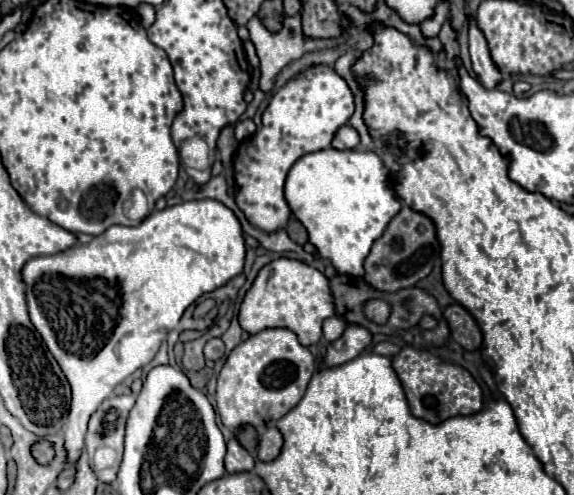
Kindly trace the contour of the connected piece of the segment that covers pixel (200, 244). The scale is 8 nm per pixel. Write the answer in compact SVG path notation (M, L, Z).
M191 200L191 202L181 202L181 204L175 204L171 208L165 208L165 210L153 210L139 226L111 226L109 230L105 230L103 234L95 236L89 244L83 244L83 246L71 246L63 252L57 252L57 254L51 254L51 256L35 256L31 260L25 262L25 266L21 268L21 280L25 284L25 298L27 298L27 310L29 310L29 318L35 326L35 330L41 334L43 342L47 344L49 352L55 356L55 360L59 362L63 374L67 376L69 380L69 386L71 386L71 412L69 412L69 420L63 428L63 434L65 434L65 448L69 452L69 462L75 464L75 460L79 458L81 450L83 450L83 436L87 432L87 420L91 418L91 414L97 410L97 406L113 394L113 388L117 384L121 384L127 376L131 376L135 370L143 368L145 364L149 364L153 360L153 356L157 354L161 342L167 338L167 332L173 330L185 308L189 304L193 304L201 294L209 292L209 290L215 290L219 286L223 286L225 282L229 282L233 276L241 274L243 272L243 258L245 258L245 242L243 242L243 232L241 232L241 226L235 218L235 214L223 206L221 202L217 200Z

